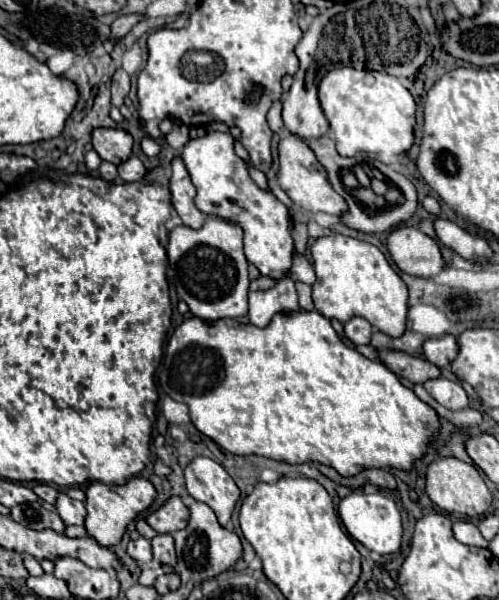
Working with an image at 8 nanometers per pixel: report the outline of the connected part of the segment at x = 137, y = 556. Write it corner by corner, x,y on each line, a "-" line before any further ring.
139,537
139,539
135,539
135,541
129,541
127,553
129,553
129,557
135,559
137,563
145,565
145,563
151,561
151,543
149,543
147,539
143,539
143,537

